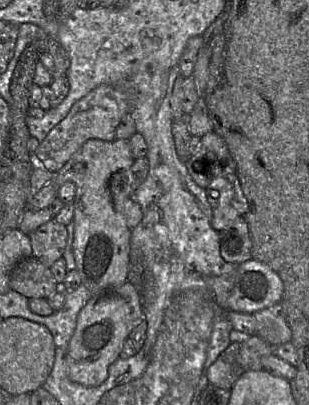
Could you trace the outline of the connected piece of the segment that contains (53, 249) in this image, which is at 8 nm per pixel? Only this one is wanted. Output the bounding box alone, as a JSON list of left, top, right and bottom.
[29,219,68,267]

